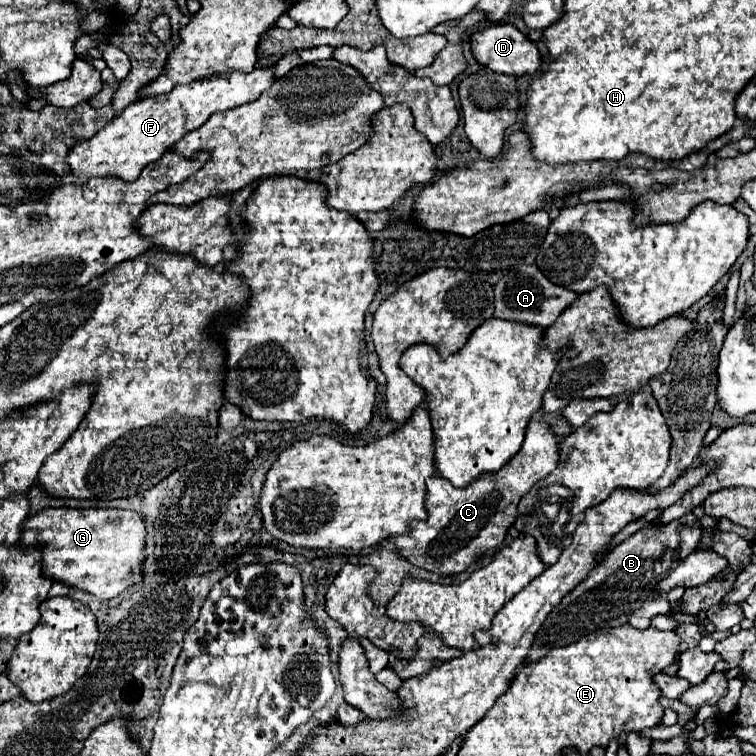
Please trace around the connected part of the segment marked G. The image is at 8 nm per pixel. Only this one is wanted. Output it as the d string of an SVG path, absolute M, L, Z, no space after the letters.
M44 509L38 515L32 515L22 525L22 543L34 545L44 543L44 575L54 581L62 581L70 587L78 587L94 593L98 599L118 597L126 587L140 583L144 579L144 549L146 549L146 527L144 517L130 509Z

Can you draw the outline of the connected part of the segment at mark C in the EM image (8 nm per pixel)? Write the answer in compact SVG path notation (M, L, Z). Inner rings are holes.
M534 417L528 423L526 439L520 451L496 473L482 475L464 489L452 487L446 479L434 477L434 483L428 487L426 511L430 513L428 521L412 521L408 533L402 537L392 537L396 551L406 557L416 567L452 575L464 571L476 557L484 555L488 549L498 549L510 525L516 519L516 505L530 487L544 479L558 463L558 441L550 427Z

